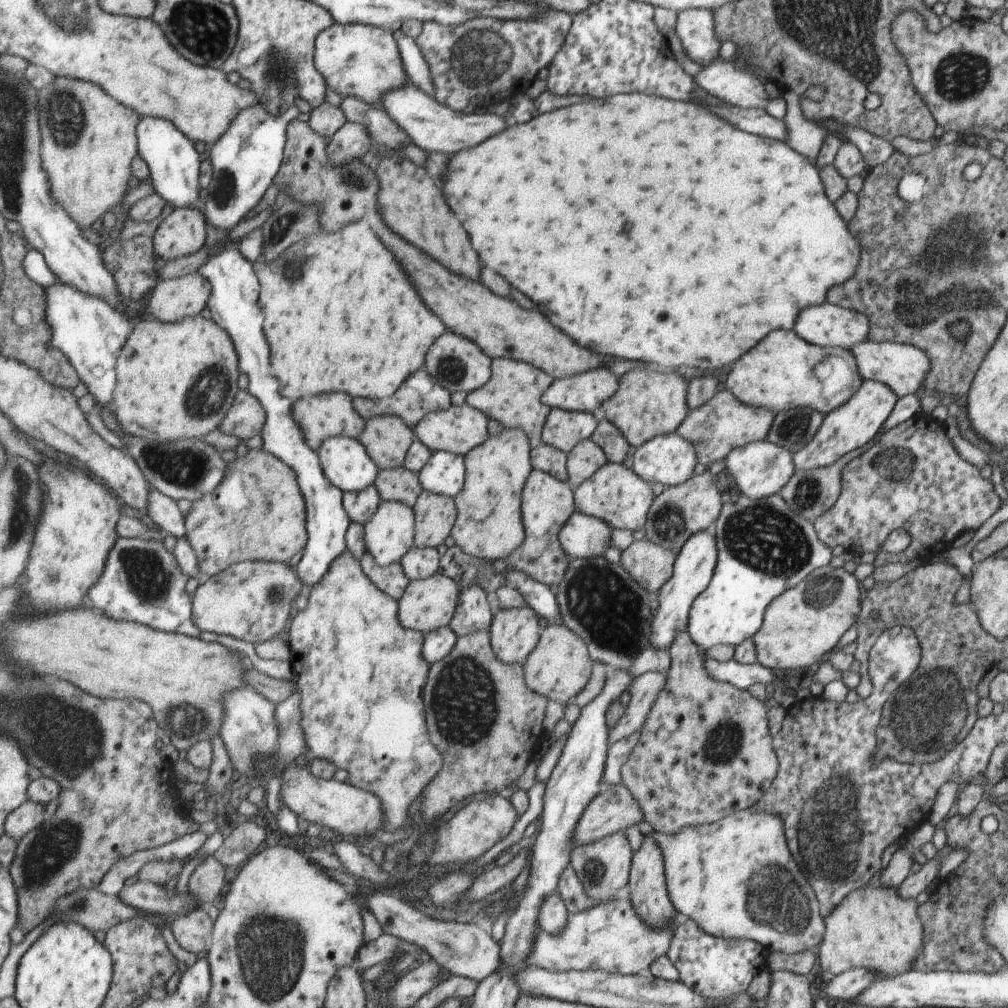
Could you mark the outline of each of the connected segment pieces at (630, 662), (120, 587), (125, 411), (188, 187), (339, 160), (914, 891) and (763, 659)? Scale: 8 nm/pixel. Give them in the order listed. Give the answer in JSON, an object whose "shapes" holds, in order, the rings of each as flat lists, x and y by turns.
{"shapes":[[[602,556,568,557,568,560,569,568,564,578,549,587,559,606,561,624,585,642,594,662,617,670,629,670,635,677,645,672,665,672,667,675,667,652,655,650,649,644,649,636,652,635,650,594,637,586,619,563,611,564]],[[120,538,113,546,113,556,109,558,109,564,105,568,103,578,99,584,93,586,89,592,89,598,97,608,105,612,105,616,113,620,127,620,127,622,139,622,163,630,164,632,184,633,188,636,201,636,201,630,193,621,193,600,187,592,189,576,183,575,183,570,175,558,175,554,169,552,166,544,161,540,143,540,143,538]],[[189,316,177,323,143,320,132,330,128,344,117,364,119,383,116,390,114,414,122,429,143,436,164,440,205,438,219,428,228,416,239,390,239,356,233,338,215,320]],[[143,117,137,130,140,156,149,166,152,182,166,202,177,208,197,208,204,214,206,198,199,197,201,189,201,160,199,152,191,141,171,120,157,117]],[[348,121,329,142,329,157,333,164,345,164,361,159,370,149,371,141,365,128]],[[947,843,942,851,937,851,931,860,927,860,921,866,919,872,909,874,905,878,904,883,897,888,897,896,900,896,903,900,905,898,911,898,913,900,920,892,923,892,923,890,934,884,938,880,939,858,945,855,951,848,954,848,954,846,951,843]],[[825,566,825,568,819,568,815,572,811,572,807,578,809,578,809,580,801,580,799,584,795,584,792,588,779,594,779,596,774,600,771,600,769,605,765,608,765,612,762,614,763,618,761,627,752,637,756,648,756,663,760,666,769,668,774,672,806,670,811,664,820,662,821,654,825,654,827,650,833,650,843,638,843,632,846,632,850,627,853,627,855,618,859,618,859,586,857,586,857,582,855,582,855,578,853,578,851,574,847,574,843,568,831,568,831,566]]]}

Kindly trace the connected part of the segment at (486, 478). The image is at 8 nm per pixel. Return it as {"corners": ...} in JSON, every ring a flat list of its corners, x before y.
{"corners":[[518,428,501,430,497,436,490,434,483,444,463,456,466,475,463,490,452,498,456,501,457,515,451,538,464,554,474,558,507,560,525,538,520,494,532,470,527,434]]}

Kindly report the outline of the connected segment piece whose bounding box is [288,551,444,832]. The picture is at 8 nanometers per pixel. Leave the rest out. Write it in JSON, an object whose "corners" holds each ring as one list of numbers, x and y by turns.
{"corners":[[345,552,340,559,333,564,332,571,329,572,321,584,308,589,308,604,297,612,293,618,288,639,292,650,291,666,298,682,298,688,301,690,303,702,301,702,301,710,303,710,303,730,309,744,312,756,314,758,321,757,332,761,339,769,347,772,346,782,364,789,367,792,375,794,380,798,380,804,383,806,384,821,381,830,385,832,394,832,395,830,409,830,411,828,411,817,408,816,408,809,411,802,418,798,421,791,428,786,429,782,435,779,435,772,439,770,439,766,444,764,442,754,437,752,429,738,427,738,427,730,425,730,425,716,423,716,423,706,421,706,421,688,425,684,425,676,427,676,428,662,423,662,423,644,425,636,418,631,405,629,399,622,399,604,392,597,389,597,381,589,379,589,370,578,360,568,360,562,351,554]]}

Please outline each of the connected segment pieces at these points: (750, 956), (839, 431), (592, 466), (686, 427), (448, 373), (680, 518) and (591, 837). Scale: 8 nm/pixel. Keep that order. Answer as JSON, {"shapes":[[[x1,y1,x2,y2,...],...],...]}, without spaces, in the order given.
{"shapes":[[[686,918,677,923,666,956,677,970,679,981,695,994,709,1000,725,1000,729,996,746,992,751,978,759,974,761,968,765,968,761,944,753,940,712,936,695,921]],[[865,380,861,388,857,388,857,392,853,392,853,396,845,400,845,404,823,415,823,420,813,438,792,454,796,470,822,468,852,456,851,450,865,446,877,434,879,426,889,416,895,400,898,400,895,396,896,394,887,385]],[[590,439,583,440,573,447,567,458,567,482,575,489,605,465,603,450]],[[726,389,715,392,713,396,688,410,687,418,676,429,676,434,695,446,697,463,710,465,715,460,725,459,737,448,745,444,764,440,771,428,773,413,765,408,745,405]],[[446,330,437,344,433,344,433,352,429,352,429,360,424,360,423,369,448,392,471,393,491,379,491,365,492,359,475,342]],[[705,469,702,474,691,476,682,484,665,487,663,492,653,500,653,505,647,523,644,525,644,540,653,544,664,545,672,550,672,553,679,553,685,540,696,535,697,532,708,530,707,526,719,518,721,512,721,496,717,486,711,482,709,470]],[[613,785,604,792,599,792,585,806,585,810,581,812,575,830,573,830,573,848,583,846,583,844,592,843,595,840,604,838,609,834,627,830,629,826,636,826,642,821,642,810,638,806,639,802,630,794,624,785]]]}

